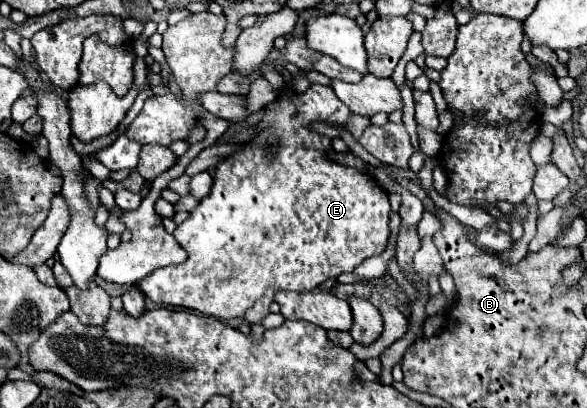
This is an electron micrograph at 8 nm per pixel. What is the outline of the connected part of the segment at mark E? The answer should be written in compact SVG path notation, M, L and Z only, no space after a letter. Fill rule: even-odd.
M310 85L306 93L278 97L270 103L256 139L216 167L210 195L176 227L174 239L188 253L188 259L180 265L156 269L140 279L140 291L154 303L188 307L224 321L244 317L246 309L250 309L268 287L276 287L278 291L308 291L330 277L354 271L364 259L380 255L390 237L392 207L388 193L356 167L342 167L330 161L326 157L326 151L332 149L330 139L310 129L314 121L346 125L348 117L350 109L332 93L332 87L322 85Z

